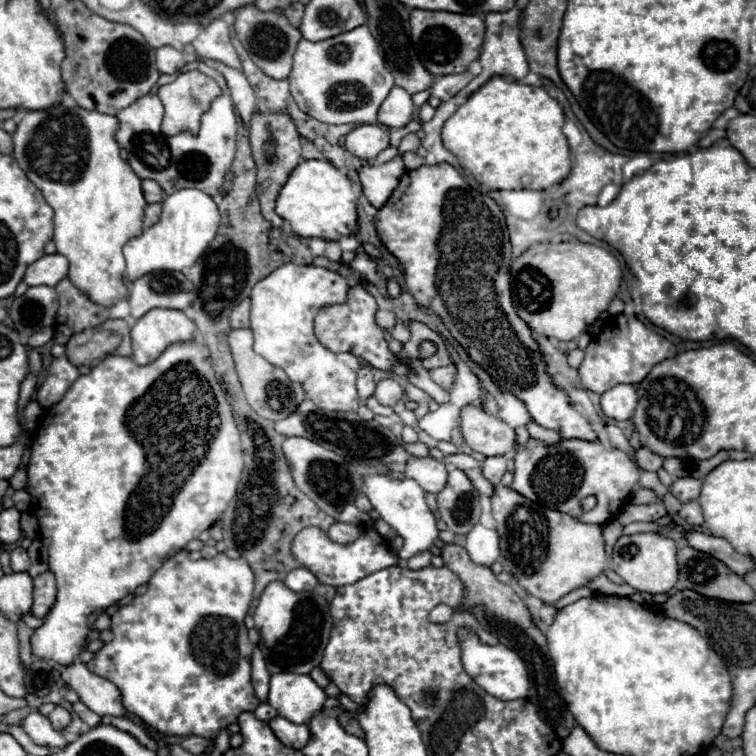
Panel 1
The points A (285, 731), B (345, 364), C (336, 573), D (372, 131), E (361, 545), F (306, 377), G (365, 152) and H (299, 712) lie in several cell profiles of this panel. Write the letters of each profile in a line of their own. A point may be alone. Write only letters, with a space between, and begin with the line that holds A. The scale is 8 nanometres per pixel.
A
B F
C E
D G
H

